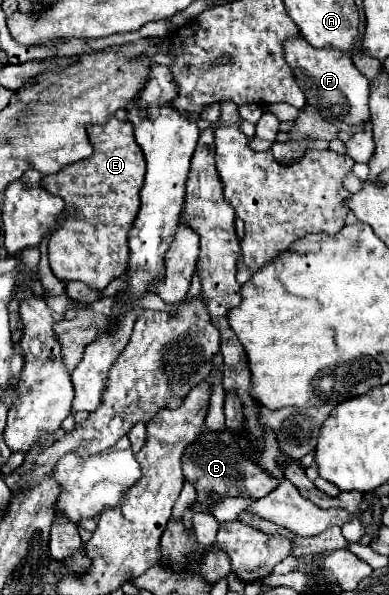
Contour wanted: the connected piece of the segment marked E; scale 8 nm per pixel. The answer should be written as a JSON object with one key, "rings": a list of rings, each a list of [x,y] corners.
{"rings":[[[109,117],[105,125],[87,125],[89,141],[93,145],[93,155],[65,165],[61,173],[45,175],[41,187],[65,201],[67,217],[59,223],[49,239],[49,265],[57,279],[61,281],[83,281],[91,289],[103,291],[113,279],[121,277],[129,263],[129,245],[127,235],[139,211],[139,191],[145,177],[145,159],[141,147],[133,139],[133,125],[129,121],[119,121]]]}

